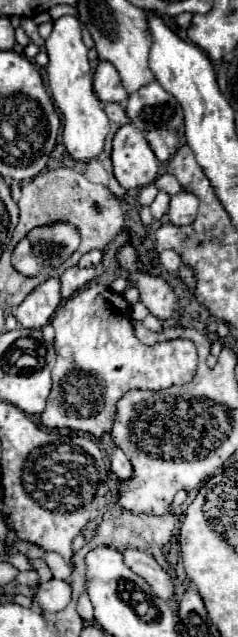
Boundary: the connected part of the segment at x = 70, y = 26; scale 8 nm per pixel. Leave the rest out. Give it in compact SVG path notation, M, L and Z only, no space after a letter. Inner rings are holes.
M62 16L54 22L52 34L46 40L48 52L48 86L54 98L58 112L62 114L62 142L68 154L76 162L90 162L96 160L104 150L104 140L110 132L110 124L106 118L102 102L98 100L92 88L92 68L88 62L88 48L82 42L80 22L74 16Z

